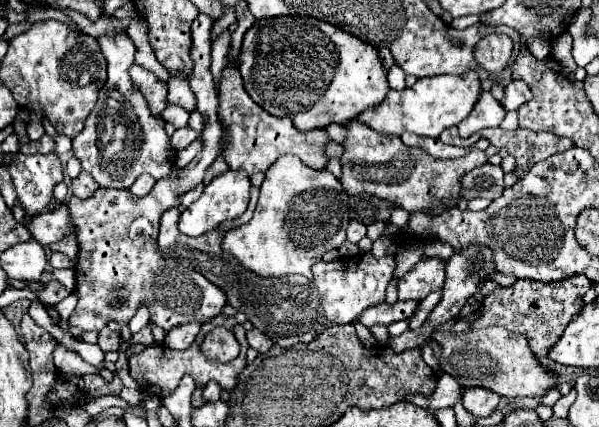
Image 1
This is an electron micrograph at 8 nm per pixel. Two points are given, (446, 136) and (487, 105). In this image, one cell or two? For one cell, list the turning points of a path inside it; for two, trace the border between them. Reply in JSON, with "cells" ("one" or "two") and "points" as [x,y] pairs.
{"cells":"two","points":[[457,126],[459,135],[461,137],[471,138],[475,133],[477,133]]}

